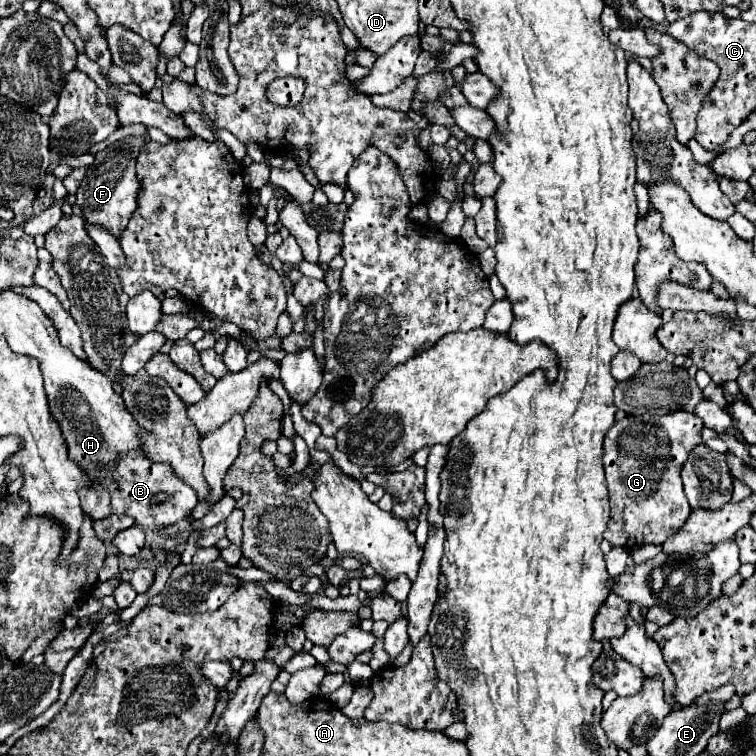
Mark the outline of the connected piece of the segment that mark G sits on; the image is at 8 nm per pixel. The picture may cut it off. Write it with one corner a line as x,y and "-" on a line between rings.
673,410
663,416
643,414
643,416
627,416
609,428
605,436
605,452
603,452
603,464
605,464
605,476
609,486
609,500
611,500
611,518
609,526
603,534
605,540
609,540
613,546
623,548
635,548
641,544
663,544
669,536
673,536
689,518
689,502
685,500
683,484
681,484
681,468
689,456
689,452
699,446
701,440
703,422
699,416

